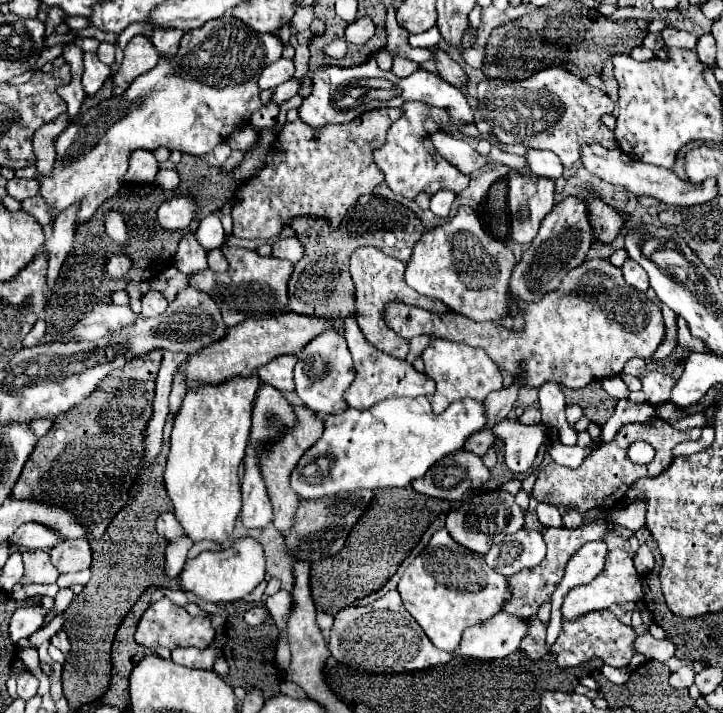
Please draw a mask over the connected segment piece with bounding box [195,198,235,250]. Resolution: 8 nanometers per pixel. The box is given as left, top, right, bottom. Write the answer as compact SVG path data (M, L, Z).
M235 198L225 202L219 212L213 212L213 214L209 214L209 216L205 216L201 220L201 224L199 224L197 232L195 232L195 238L197 238L197 242L201 242L201 246L205 250L213 250L213 248L223 246L225 235L221 235L221 216L231 214L233 206L235 206Z

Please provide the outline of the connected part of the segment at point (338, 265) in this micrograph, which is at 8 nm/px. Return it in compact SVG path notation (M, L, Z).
M375 194L361 196L337 228L331 226L331 222L325 222L325 218L295 218L291 228L305 246L305 254L289 280L291 310L325 320L345 320L347 316L353 316L355 290L349 276L349 256L359 246L375 246L387 256L407 262L415 242L425 232L419 216L413 210Z

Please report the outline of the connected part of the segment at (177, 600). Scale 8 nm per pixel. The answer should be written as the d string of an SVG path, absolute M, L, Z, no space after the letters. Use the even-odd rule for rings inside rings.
M160 587L160 589L162 590L164 596L170 598L170 600L173 601L175 604L181 607L185 607L188 604L186 594L182 590L172 590L163 587Z

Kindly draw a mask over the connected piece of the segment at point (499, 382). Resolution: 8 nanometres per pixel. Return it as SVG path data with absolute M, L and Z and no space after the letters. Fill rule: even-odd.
M437 338L423 350L421 358L425 362L425 374L437 382L437 392L429 396L433 412L437 414L443 412L453 400L461 400L461 398L485 400L489 392L503 388L503 376L499 366L481 348L471 348L463 342Z

